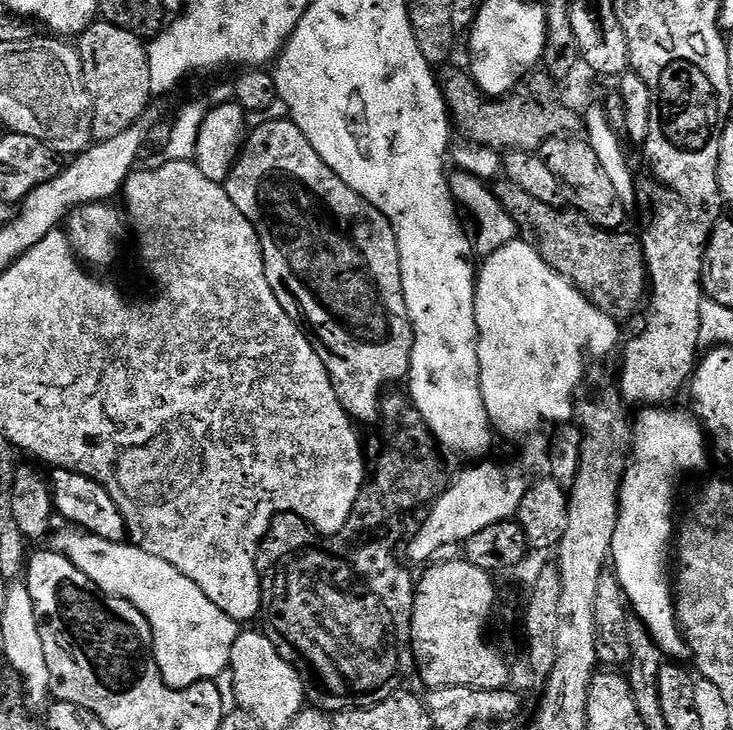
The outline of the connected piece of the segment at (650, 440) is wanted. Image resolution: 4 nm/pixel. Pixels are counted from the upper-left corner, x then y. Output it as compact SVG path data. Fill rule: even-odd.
M648 406L641 412L634 420L632 455L620 487L620 513L610 564L635 619L644 624L663 655L684 658L680 656L687 657L690 649L676 621L674 580L670 575L670 553L674 548L672 503L676 500L676 483L687 472L700 472L707 466L710 444L691 411L679 412L676 406Z

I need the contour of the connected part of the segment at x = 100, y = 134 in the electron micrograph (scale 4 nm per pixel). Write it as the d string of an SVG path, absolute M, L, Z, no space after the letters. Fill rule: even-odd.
M93 22L88 25L85 32L80 33L78 51L84 71L86 90L92 99L92 135L97 141L109 140L117 134L122 134L122 130L134 126L142 119L148 103L154 100L150 84L150 62L147 60L145 41L139 36L130 34L130 30L122 30L107 22Z

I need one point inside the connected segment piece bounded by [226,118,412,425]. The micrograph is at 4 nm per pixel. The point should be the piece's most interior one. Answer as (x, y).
(333, 261)

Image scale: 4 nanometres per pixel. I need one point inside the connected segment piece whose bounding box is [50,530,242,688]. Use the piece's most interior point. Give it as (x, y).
(193, 641)

